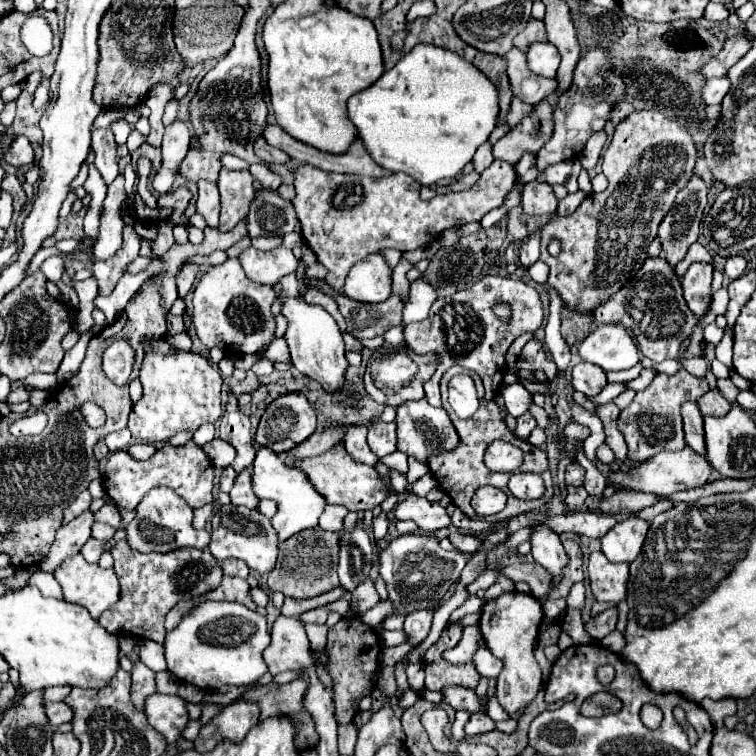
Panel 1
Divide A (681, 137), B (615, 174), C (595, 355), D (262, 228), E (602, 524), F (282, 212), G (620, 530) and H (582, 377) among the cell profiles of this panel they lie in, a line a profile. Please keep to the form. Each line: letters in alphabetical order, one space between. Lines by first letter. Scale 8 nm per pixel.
A B
C
D F
E
G
H

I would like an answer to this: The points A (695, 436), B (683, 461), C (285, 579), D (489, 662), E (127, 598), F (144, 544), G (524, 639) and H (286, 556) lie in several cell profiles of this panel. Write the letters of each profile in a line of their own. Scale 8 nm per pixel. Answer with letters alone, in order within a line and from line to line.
A
B
C H
D
E
F
G

